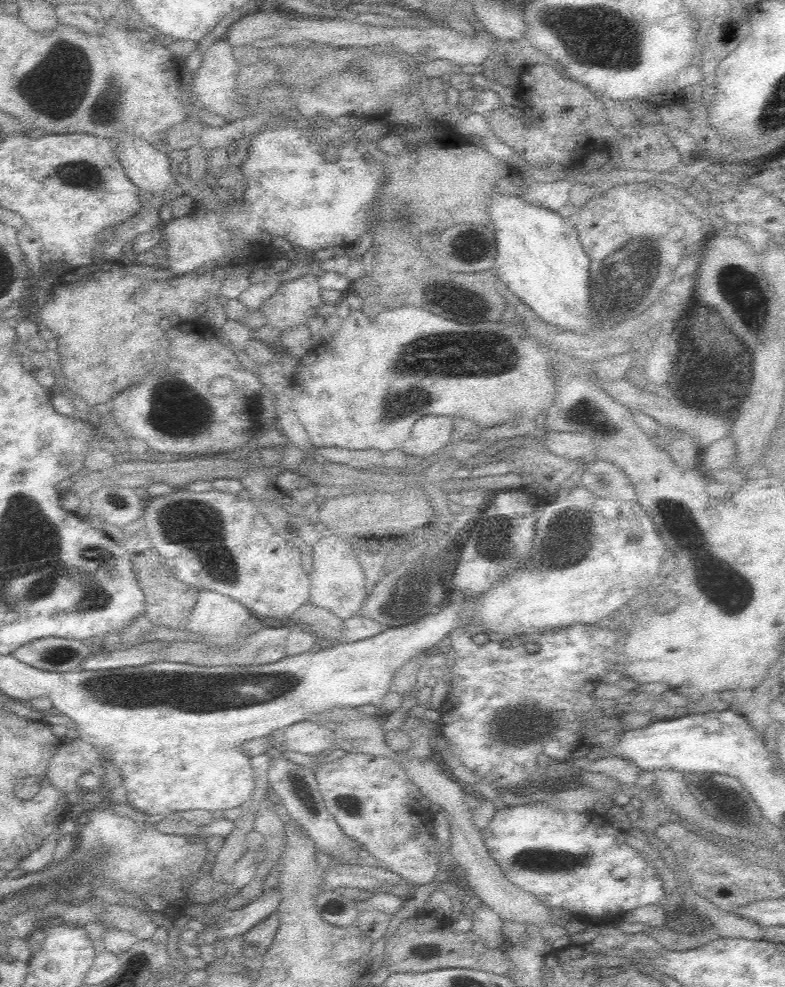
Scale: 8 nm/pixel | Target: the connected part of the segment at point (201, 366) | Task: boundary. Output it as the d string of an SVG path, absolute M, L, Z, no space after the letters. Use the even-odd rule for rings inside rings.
M181 321L165 332L172 348L170 360L144 382L125 388L110 399L118 426L128 436L144 440L143 449L150 446L168 454L235 454L244 444L254 444L256 431L264 428L258 420L263 386L256 374L242 366L236 350L224 341L215 322ZM224 376L231 378L232 388L223 396L214 395L210 382Z

